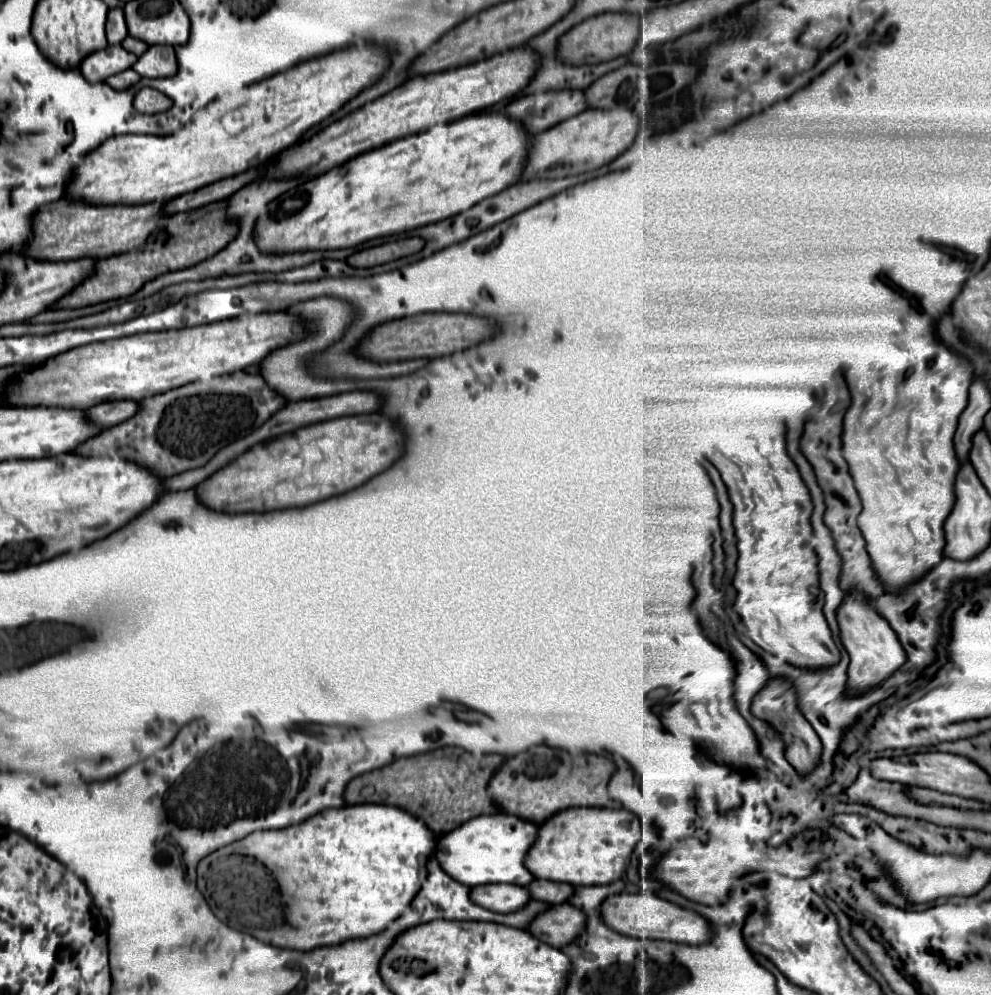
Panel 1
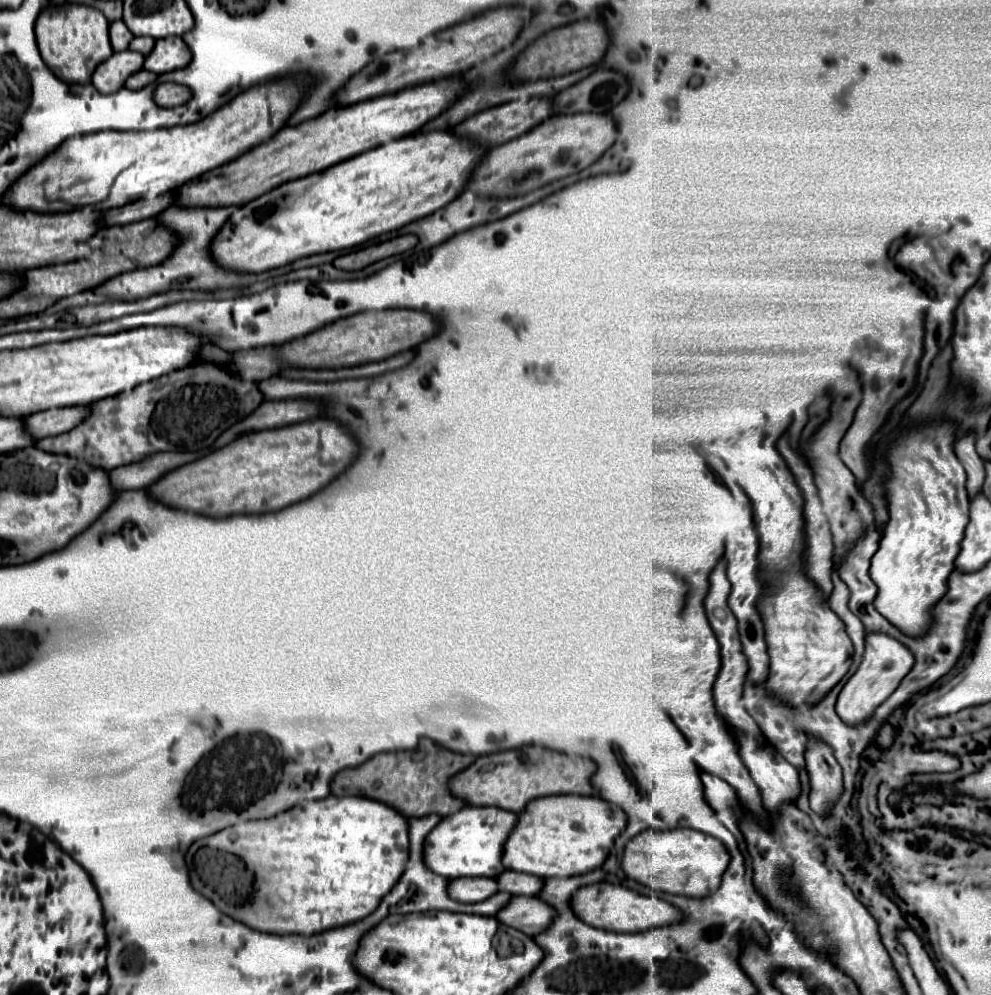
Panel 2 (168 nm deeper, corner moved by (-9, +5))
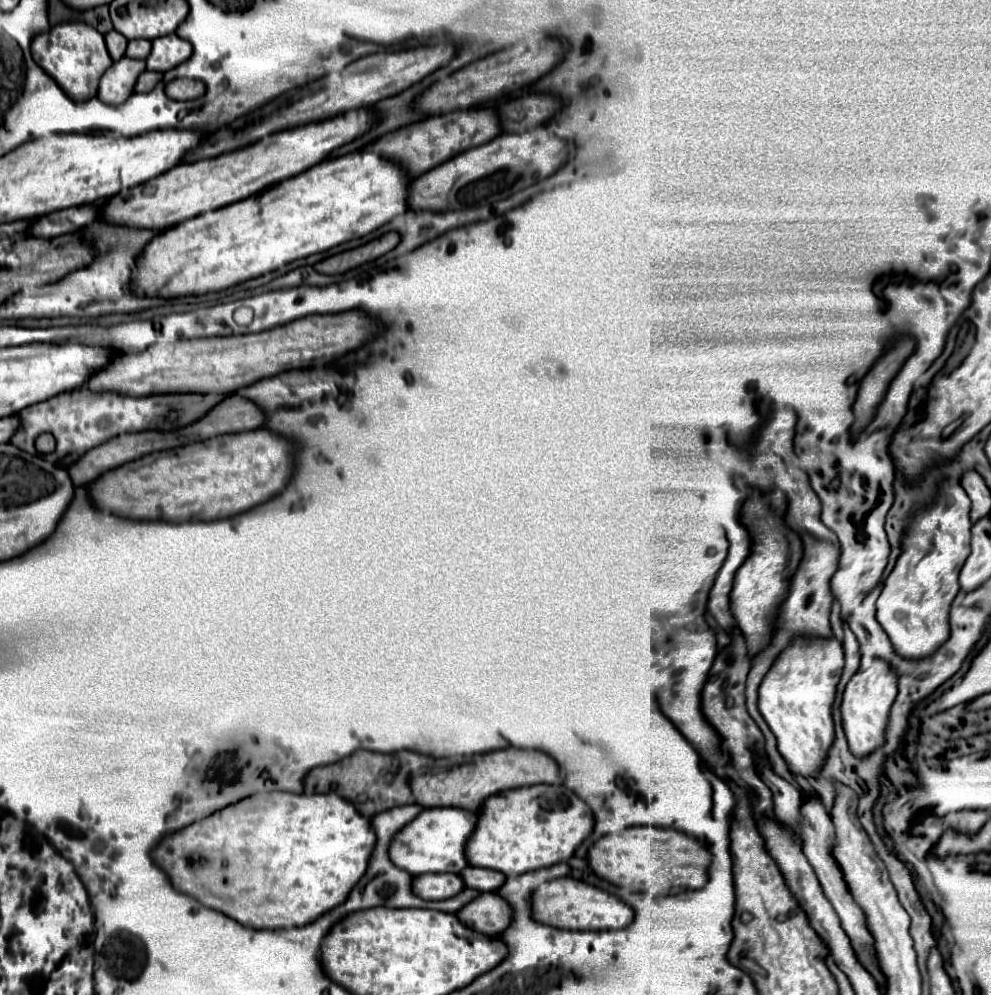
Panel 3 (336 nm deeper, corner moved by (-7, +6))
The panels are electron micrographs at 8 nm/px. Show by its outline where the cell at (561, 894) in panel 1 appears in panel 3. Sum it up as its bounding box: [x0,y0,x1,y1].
[460,866,506,892]

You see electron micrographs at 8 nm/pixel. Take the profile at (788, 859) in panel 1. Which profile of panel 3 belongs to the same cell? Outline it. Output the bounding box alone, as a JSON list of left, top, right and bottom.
[588,826,712,896]

